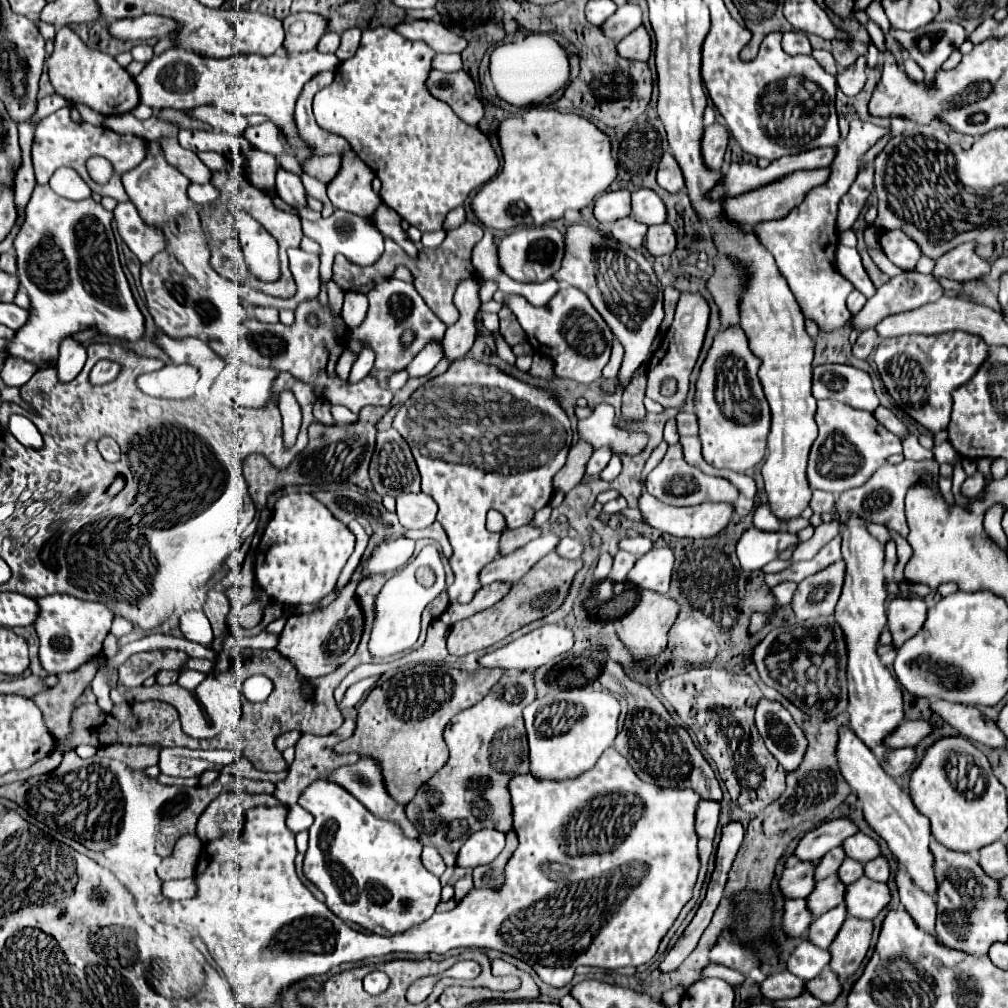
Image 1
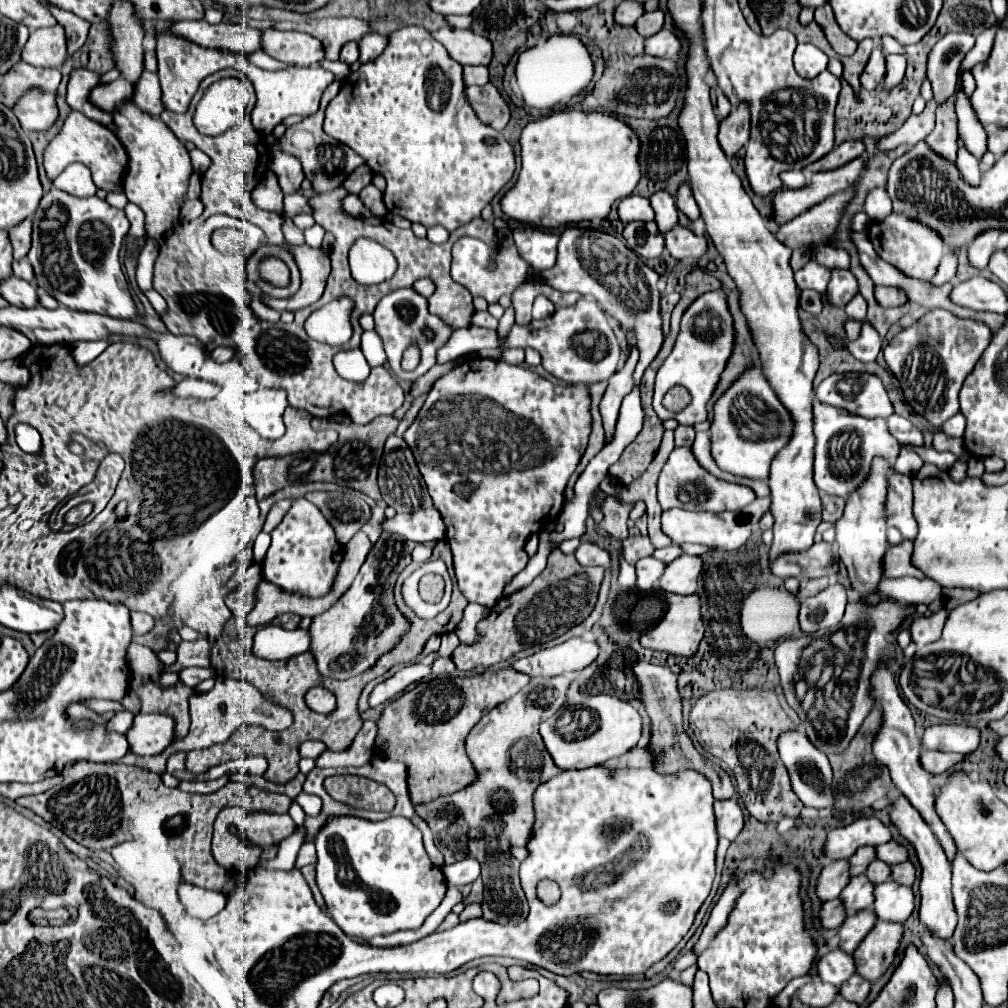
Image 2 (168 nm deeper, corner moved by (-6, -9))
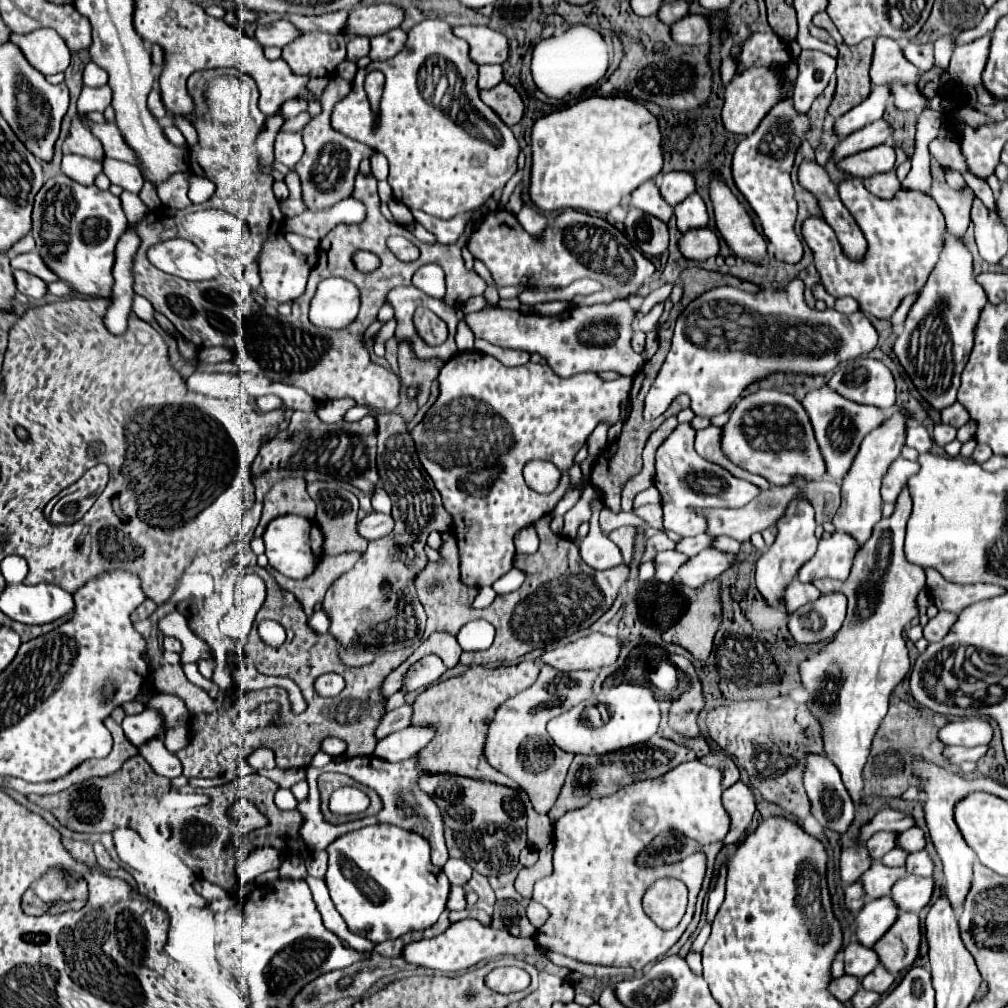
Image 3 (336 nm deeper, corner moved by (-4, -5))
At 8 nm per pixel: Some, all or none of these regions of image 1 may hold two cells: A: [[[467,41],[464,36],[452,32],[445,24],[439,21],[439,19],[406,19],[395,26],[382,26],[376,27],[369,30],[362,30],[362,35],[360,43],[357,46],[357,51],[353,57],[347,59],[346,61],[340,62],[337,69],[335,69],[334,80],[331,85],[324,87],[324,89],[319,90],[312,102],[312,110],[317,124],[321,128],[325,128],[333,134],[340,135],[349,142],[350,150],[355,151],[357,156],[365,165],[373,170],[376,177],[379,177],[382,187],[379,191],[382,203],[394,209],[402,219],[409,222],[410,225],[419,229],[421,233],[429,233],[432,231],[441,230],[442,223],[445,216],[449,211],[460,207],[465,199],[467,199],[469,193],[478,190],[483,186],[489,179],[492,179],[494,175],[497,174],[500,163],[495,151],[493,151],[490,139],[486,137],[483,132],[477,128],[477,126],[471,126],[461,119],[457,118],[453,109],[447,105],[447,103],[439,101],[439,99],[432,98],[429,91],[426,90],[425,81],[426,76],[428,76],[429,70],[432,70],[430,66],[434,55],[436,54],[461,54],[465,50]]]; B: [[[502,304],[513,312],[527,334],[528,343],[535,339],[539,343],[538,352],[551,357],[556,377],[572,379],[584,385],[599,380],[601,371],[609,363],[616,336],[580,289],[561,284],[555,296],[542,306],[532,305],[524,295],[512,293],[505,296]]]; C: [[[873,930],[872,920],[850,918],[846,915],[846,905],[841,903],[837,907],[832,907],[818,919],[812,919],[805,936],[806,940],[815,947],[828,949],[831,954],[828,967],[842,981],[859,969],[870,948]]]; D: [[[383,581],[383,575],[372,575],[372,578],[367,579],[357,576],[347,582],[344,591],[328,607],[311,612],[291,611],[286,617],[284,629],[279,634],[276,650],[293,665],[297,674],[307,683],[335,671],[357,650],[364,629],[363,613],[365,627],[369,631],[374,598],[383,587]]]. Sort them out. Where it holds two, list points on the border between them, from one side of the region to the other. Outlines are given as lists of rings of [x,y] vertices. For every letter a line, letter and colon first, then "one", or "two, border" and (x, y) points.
A: two, border (391, 27), (410, 40), (423, 41), (436, 53)
B: one
C: two, border (847, 915), (832, 938), (828, 948)
D: two, border (361, 579), (355, 586), (355, 597), (363, 612)

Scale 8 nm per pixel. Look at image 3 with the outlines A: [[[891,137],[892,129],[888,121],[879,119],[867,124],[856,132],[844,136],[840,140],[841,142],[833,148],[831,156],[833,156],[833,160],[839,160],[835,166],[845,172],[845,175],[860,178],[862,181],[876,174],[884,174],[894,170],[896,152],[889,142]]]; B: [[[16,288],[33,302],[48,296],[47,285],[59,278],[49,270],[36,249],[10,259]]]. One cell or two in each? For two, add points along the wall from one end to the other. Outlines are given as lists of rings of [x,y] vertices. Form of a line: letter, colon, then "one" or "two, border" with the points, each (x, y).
A: two, border (888, 142), (873, 145), (857, 153), (842, 157), (839, 160)
B: two, border (12, 269), (18, 268), (28, 271), (39, 277), (46, 285)

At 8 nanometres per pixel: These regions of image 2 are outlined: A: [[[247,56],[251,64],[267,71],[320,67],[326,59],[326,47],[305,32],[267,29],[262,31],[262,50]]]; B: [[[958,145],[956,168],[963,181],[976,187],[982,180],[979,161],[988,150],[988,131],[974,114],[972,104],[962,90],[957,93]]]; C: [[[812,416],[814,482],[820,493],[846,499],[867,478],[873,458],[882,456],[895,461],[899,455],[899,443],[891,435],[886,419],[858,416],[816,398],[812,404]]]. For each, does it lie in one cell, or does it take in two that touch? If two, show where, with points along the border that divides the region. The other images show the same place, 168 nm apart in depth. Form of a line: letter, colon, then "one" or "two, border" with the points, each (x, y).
A: two, border (262, 50), (277, 60), (284, 61), (292, 66)
B: two, border (960, 144), (969, 152), (978, 161)
C: one

